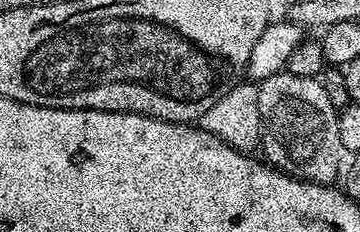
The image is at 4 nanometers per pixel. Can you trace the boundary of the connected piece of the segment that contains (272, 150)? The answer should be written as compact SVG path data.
M281 73L259 80L258 86L263 158L277 171L293 175L296 179L305 179L308 183L335 184L342 171L342 148L336 120L338 108L330 105L330 97L326 97L326 89L319 78Z

